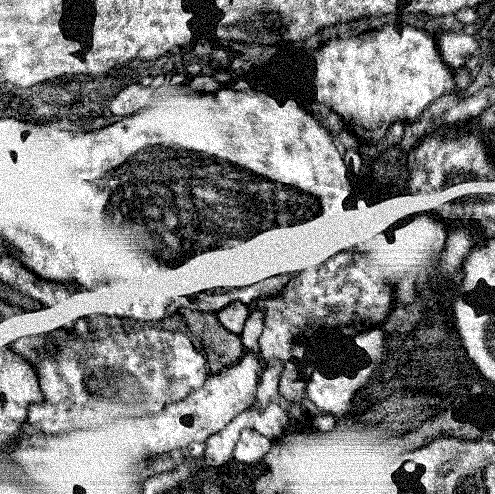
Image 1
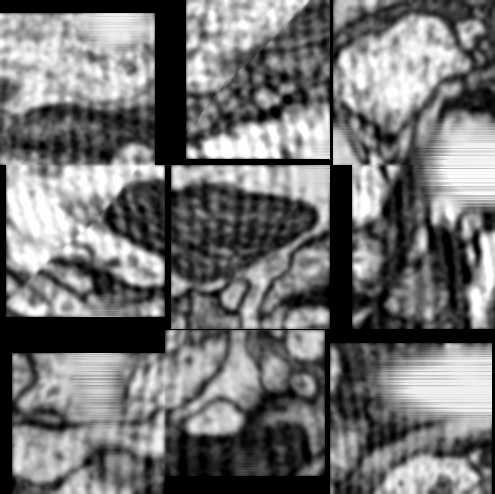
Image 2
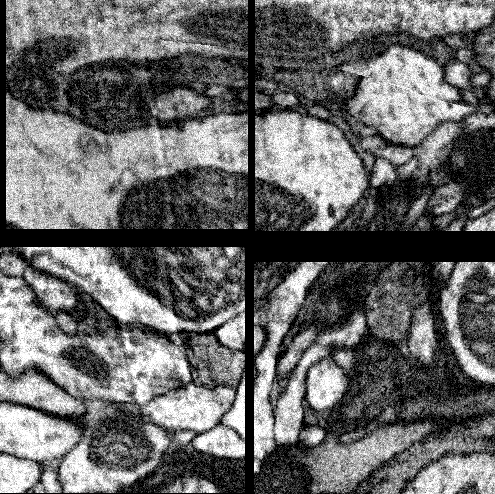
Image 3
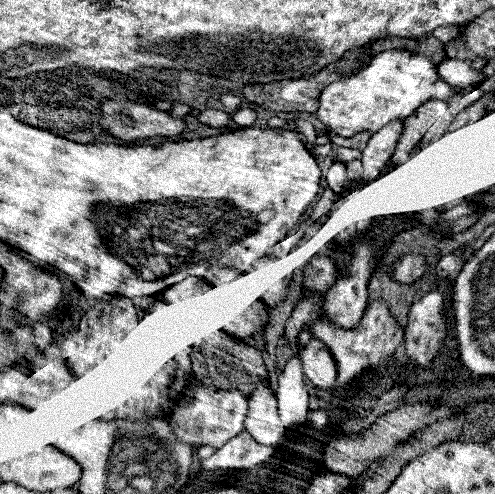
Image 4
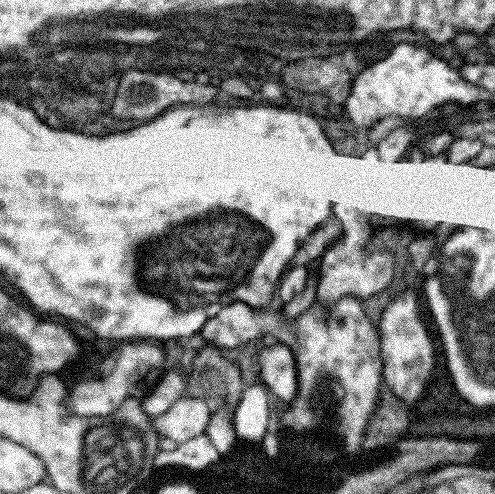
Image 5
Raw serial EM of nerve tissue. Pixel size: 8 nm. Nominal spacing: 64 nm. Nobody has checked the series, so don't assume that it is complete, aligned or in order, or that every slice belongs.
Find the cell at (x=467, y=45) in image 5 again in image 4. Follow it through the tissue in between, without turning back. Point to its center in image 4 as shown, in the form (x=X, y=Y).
(x=445, y=33)

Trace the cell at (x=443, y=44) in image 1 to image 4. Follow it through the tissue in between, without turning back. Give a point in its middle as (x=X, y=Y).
(x=457, y=72)

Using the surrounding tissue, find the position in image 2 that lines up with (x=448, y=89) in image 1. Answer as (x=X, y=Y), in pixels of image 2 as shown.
(x=462, y=65)

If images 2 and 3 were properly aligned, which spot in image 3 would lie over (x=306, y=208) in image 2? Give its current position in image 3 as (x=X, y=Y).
(x=302, y=196)

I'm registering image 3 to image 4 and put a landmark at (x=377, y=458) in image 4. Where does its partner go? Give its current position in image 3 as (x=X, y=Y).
(x=384, y=474)

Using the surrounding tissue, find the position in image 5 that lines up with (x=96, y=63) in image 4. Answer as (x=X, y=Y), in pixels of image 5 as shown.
(x=123, y=40)

